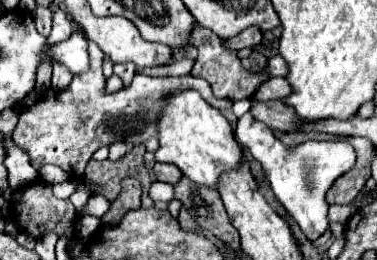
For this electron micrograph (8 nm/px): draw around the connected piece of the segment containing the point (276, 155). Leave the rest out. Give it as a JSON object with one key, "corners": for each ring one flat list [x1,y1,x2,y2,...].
{"corners":[[250,112,238,118,236,140,250,150,250,154,262,164,274,196,290,212,300,230,308,240,318,240,328,230,328,186,334,184,342,174,354,168,356,152,346,140,306,140,296,146,282,144,264,122,254,120]]}

